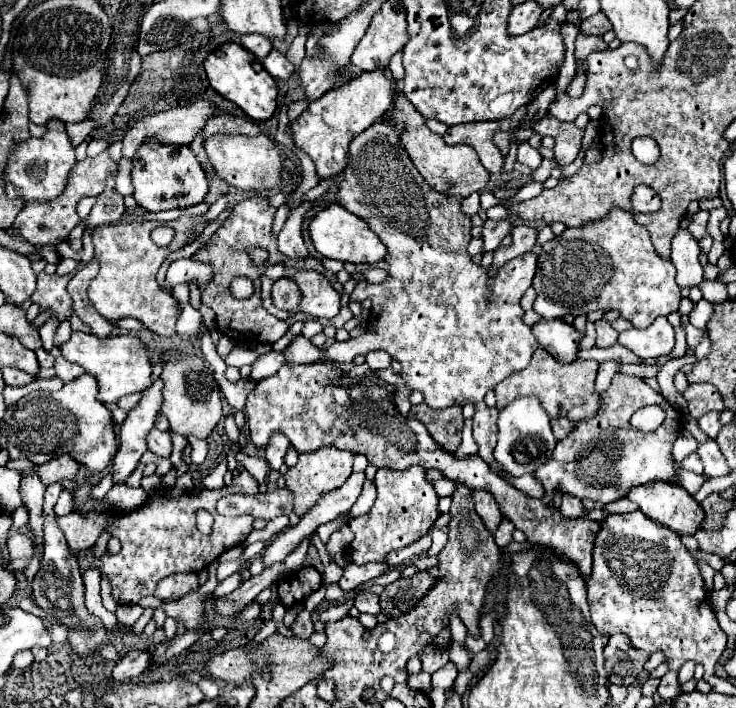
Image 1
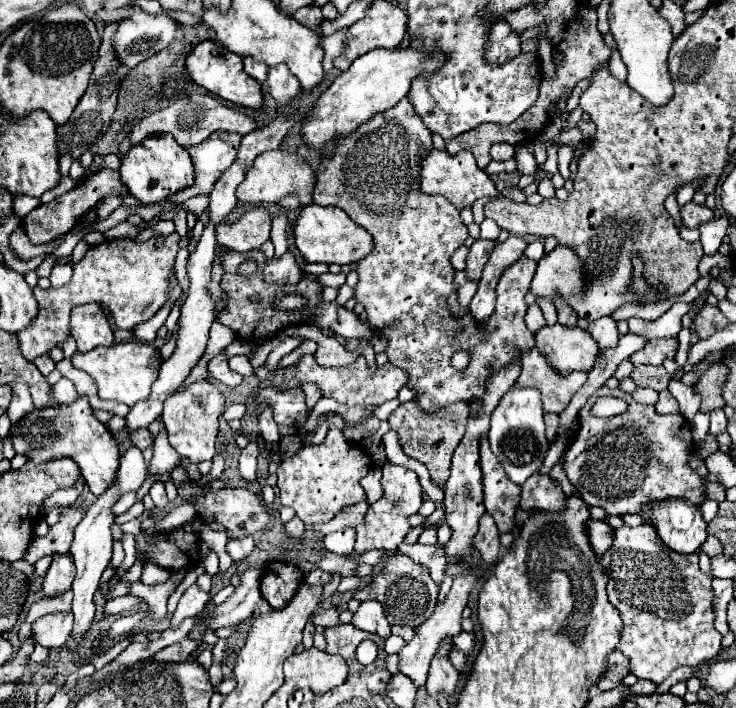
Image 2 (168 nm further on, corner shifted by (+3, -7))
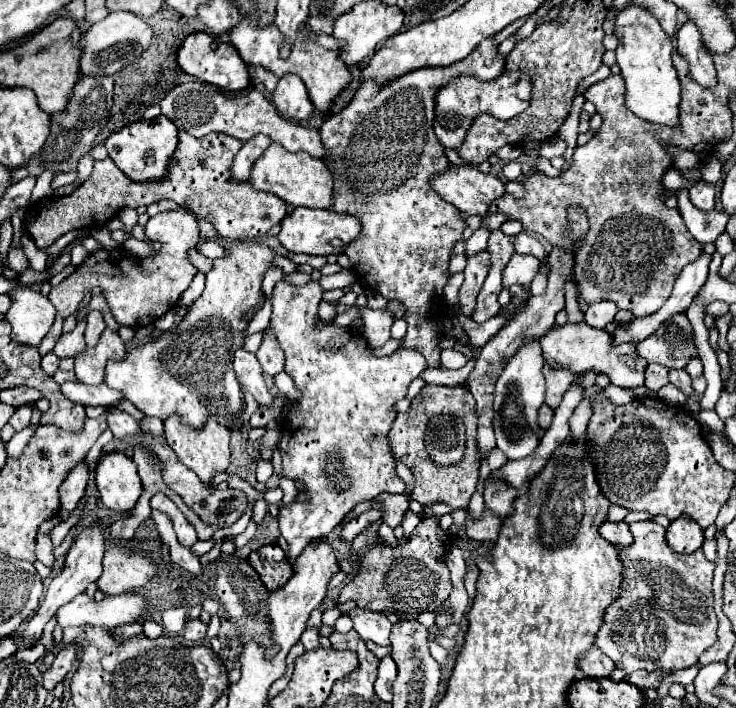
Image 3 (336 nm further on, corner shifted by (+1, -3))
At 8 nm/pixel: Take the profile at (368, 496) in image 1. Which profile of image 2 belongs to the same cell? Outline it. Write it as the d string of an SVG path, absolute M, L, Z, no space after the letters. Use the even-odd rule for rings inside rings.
M314 570L306 576L305 581L308 586L325 586L330 578L331 575L322 570Z

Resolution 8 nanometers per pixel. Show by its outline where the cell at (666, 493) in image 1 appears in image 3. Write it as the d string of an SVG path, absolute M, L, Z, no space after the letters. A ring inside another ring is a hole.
M676 518L666 530L668 546L678 554L692 554L704 542L704 530L692 518Z

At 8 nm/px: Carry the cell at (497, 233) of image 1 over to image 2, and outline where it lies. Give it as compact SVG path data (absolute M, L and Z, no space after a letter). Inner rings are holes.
M476 240L470 246L468 258L466 258L466 276L468 276L468 280L476 280L476 282L480 280L482 268L488 262L488 256L490 256L492 248L494 248L492 240Z

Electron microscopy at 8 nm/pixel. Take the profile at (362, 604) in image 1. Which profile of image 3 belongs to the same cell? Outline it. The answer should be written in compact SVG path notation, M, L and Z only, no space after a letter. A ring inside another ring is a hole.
M354 608L348 612L348 616L352 618L354 630L360 634L362 640L372 640L374 644L380 644L380 646L390 644L392 622L382 612Z

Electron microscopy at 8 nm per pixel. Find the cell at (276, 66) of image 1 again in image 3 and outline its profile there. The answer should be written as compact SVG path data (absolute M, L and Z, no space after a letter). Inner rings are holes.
M286 74L286 78L278 80L276 90L272 92L272 102L282 116L298 122L306 120L314 110L304 82L294 74Z

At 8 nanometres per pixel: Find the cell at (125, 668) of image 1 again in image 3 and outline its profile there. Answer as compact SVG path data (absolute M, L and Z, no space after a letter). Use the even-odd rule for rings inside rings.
M194 620L194 622L186 622L184 626L184 632L182 632L182 638L186 642L198 642L206 636L206 624L202 624L200 620Z

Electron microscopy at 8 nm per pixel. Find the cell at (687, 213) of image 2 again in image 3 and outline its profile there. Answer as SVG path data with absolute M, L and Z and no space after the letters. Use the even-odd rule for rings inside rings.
M700 180L688 192L690 192L690 200L692 200L692 204L696 208L700 208L700 210L714 210L714 186L710 186L710 184Z

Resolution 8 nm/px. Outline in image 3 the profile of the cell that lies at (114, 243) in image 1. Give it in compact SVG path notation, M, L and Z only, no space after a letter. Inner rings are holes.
M162 212L150 217L145 225L145 234L151 241L163 243L162 250L154 252L150 258L136 258L120 248L98 250L92 252L86 262L78 266L68 278L64 278L58 286L52 286L52 294L48 294L48 298L56 308L56 320L50 328L50 334L46 334L46 338L42 338L42 342L38 344L40 356L52 352L56 340L63 334L64 321L76 312L82 298L86 298L86 294L90 294L90 288L94 286L102 288L102 294L106 296L116 322L130 328L154 324L162 314L176 306L180 294L190 286L192 278L198 272L186 256L186 252L194 248L200 240L198 222L190 212Z

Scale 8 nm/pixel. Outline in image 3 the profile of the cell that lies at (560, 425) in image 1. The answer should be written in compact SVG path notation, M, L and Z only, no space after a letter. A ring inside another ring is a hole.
M544 404L544 406L540 408L540 412L538 412L538 424L540 424L540 428L542 428L542 430L548 430L550 424L552 424L552 418L554 418L554 410Z

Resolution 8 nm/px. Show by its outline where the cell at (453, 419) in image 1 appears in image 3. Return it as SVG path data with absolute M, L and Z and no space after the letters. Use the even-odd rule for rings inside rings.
M424 386L420 394L412 400L408 412L398 414L394 420L394 426L390 428L390 444L394 450L394 458L404 462L412 474L414 474L414 490L412 498L420 504L430 502L442 502L452 508L466 508L470 496L476 490L478 484L478 454L476 454L476 402L466 386ZM438 414L454 414L462 418L466 426L466 454L462 456L462 462L456 462L456 466L438 466L430 454L426 454L426 426L430 418L436 418Z

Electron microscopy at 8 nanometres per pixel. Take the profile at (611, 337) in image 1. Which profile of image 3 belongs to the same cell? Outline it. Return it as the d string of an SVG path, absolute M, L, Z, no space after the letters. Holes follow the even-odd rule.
M598 302L588 306L586 310L586 324L592 328L606 328L610 322L614 322L618 308L614 302Z

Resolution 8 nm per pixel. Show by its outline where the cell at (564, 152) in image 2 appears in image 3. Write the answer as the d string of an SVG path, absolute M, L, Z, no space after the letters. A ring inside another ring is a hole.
M554 136L554 138L546 140L546 142L540 146L540 156L552 160L552 158L556 158L556 156L564 156L564 150L566 150L566 142Z

